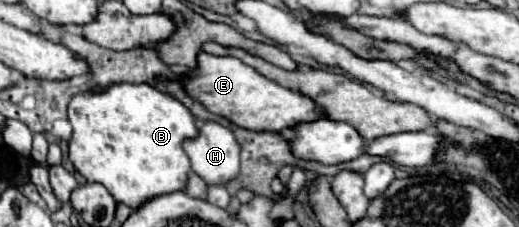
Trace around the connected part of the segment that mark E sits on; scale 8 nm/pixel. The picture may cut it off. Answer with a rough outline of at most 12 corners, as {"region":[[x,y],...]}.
{"region":[[200,53],[188,95],[250,131],[328,117],[236,57]]}

